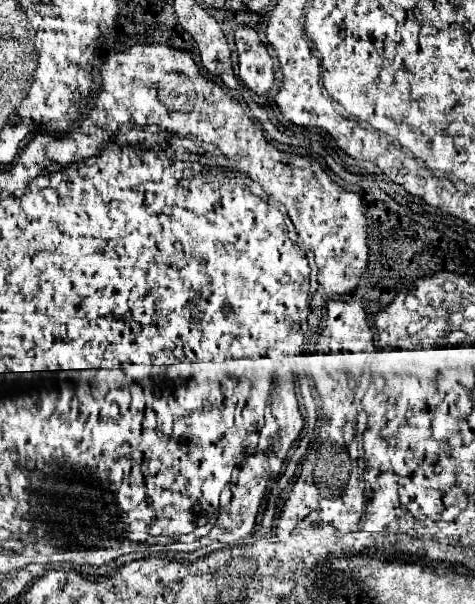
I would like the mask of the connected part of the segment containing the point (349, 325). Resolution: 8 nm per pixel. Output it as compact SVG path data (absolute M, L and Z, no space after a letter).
M329 300L325 330L325 352L373 350L373 332L359 302Z

